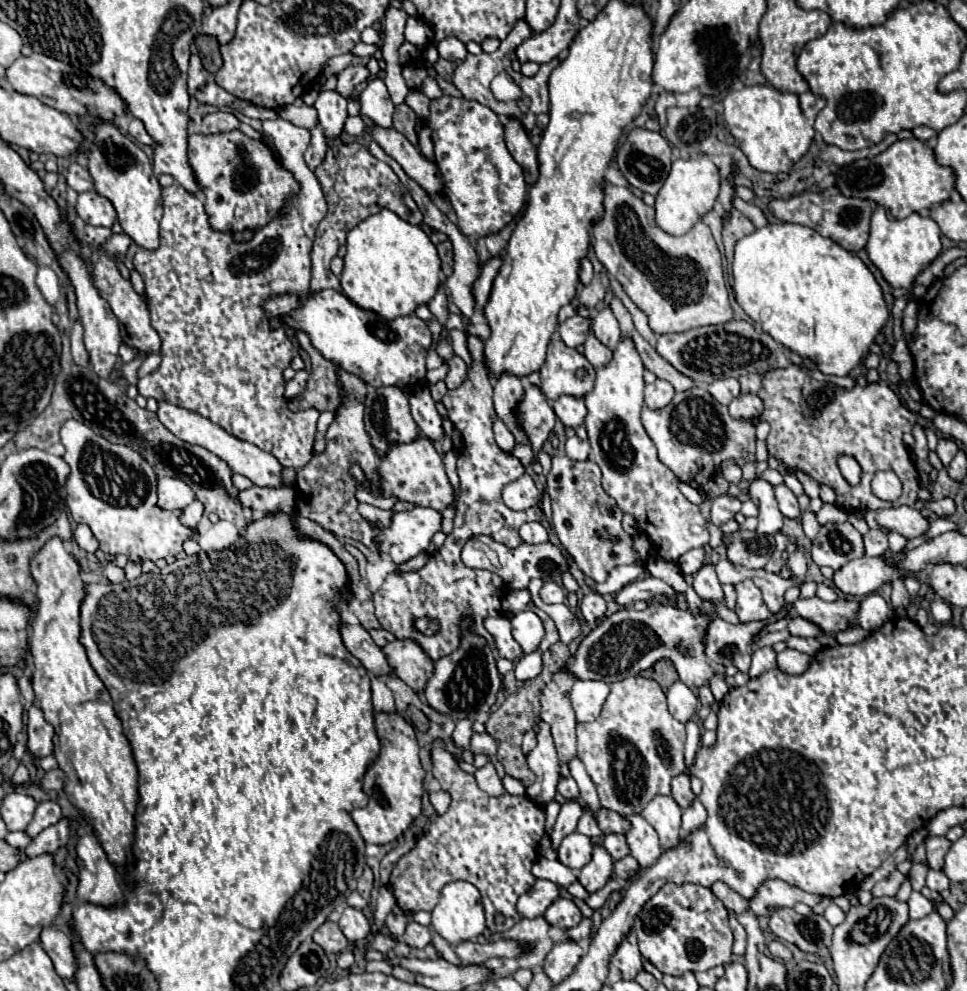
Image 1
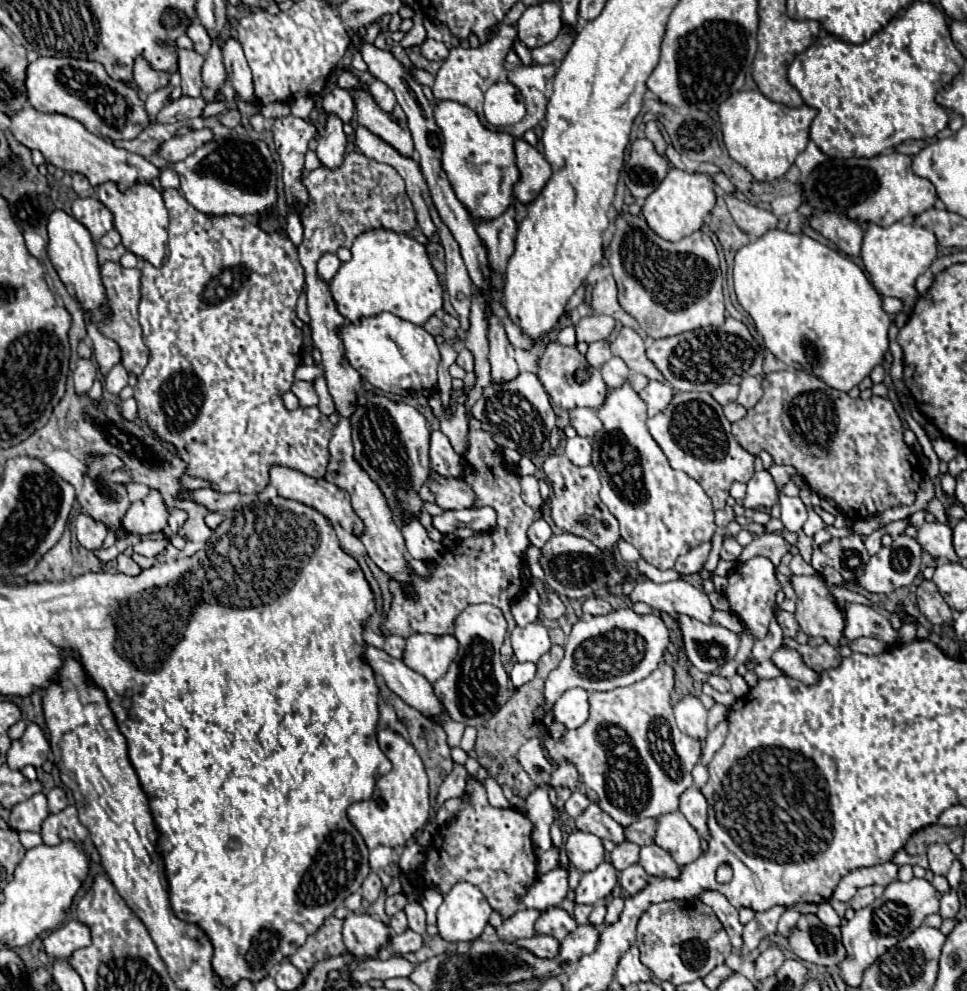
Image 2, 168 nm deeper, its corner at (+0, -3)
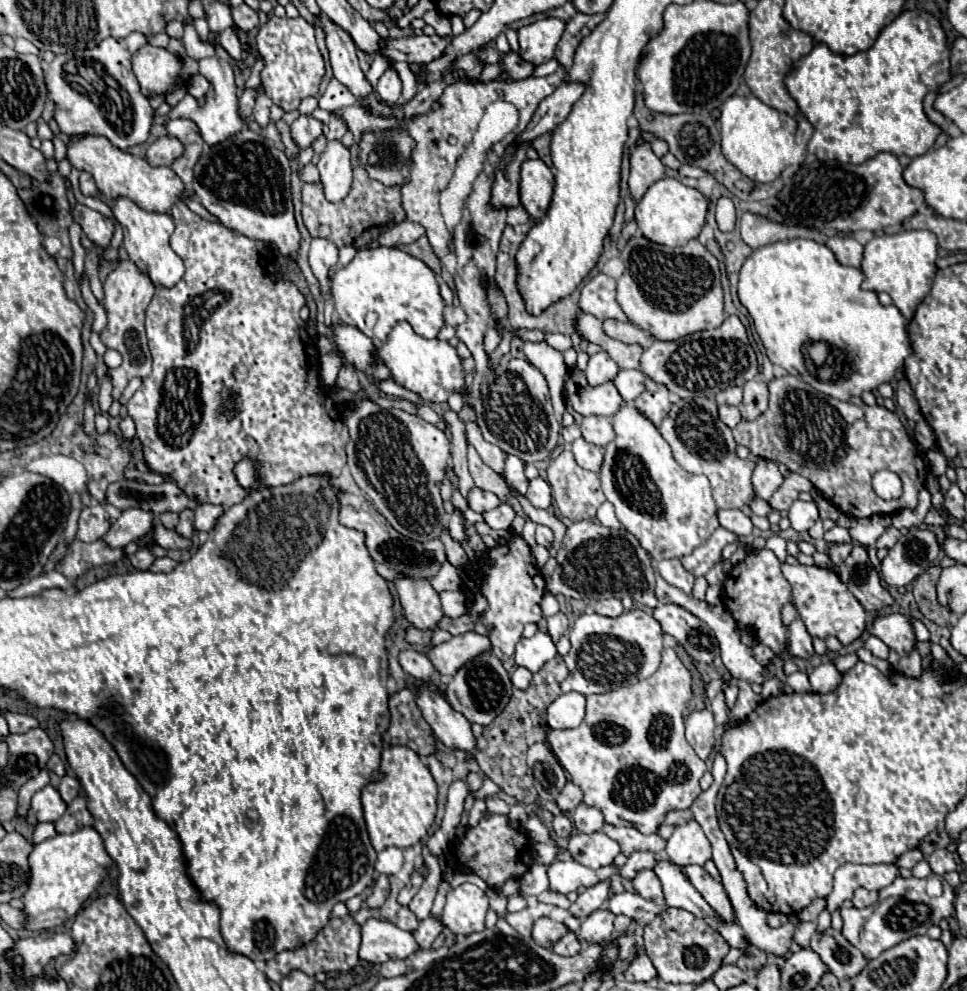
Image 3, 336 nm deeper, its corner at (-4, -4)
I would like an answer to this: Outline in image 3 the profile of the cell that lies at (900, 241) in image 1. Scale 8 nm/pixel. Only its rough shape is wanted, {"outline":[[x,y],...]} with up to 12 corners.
{"outline":[[930,230],[874,236],[862,290],[910,320],[936,276]]}

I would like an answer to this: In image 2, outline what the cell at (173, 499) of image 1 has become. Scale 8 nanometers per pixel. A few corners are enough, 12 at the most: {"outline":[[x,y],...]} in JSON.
{"outline":[[158,491],[134,501],[122,519],[130,535],[160,533],[168,509]]}

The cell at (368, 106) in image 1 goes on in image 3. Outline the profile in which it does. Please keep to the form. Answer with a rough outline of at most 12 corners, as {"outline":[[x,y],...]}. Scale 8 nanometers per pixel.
{"outline":[[392,68],[378,80],[376,92],[384,102],[400,98],[398,74]]}

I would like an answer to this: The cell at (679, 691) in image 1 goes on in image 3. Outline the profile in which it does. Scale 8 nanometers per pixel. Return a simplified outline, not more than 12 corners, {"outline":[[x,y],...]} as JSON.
{"outline":[[708,708],[684,720],[686,740],[706,760],[714,748],[714,718]]}

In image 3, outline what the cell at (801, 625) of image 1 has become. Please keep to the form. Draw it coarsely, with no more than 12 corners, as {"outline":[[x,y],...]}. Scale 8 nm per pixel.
{"outline":[[782,564],[810,636],[854,642],[866,610],[838,574]]}

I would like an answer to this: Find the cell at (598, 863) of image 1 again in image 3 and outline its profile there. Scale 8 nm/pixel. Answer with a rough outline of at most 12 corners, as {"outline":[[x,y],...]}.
{"outline":[[602,880],[570,906],[584,920],[608,900],[610,882]]}

